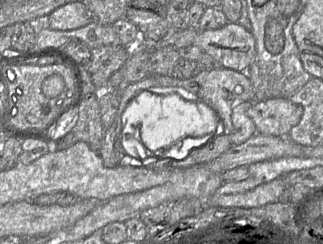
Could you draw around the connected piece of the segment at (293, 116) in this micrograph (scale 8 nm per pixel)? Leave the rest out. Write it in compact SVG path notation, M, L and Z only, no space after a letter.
M289 98L256 100L248 110L257 133L275 137L288 137L290 130L300 122L302 114L302 106L292 103Z

